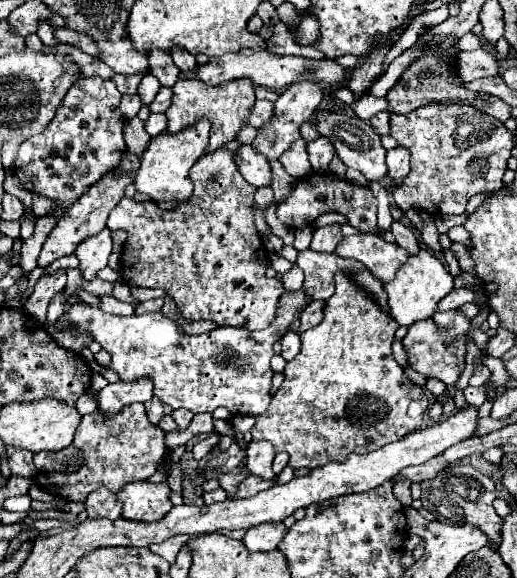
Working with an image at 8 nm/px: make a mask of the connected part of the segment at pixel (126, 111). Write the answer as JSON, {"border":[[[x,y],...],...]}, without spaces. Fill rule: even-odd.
{"border":[[[123,95],[123,99],[121,99],[121,111],[123,111],[123,115],[125,115],[127,119],[137,117],[141,105],[143,105],[143,103],[141,103],[141,99],[139,99],[137,95]]]}

